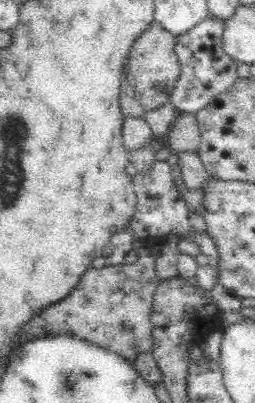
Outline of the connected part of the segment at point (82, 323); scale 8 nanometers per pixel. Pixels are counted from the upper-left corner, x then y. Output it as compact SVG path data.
M133 244L138 260L132 264L104 265L100 269L90 267L80 279L70 296L56 306L50 306L40 314L28 329L36 338L70 336L84 340L92 346L108 352L115 352L135 366L140 354L152 355L154 346L154 323L152 306L156 288L161 279L158 276L155 259L143 244Z

